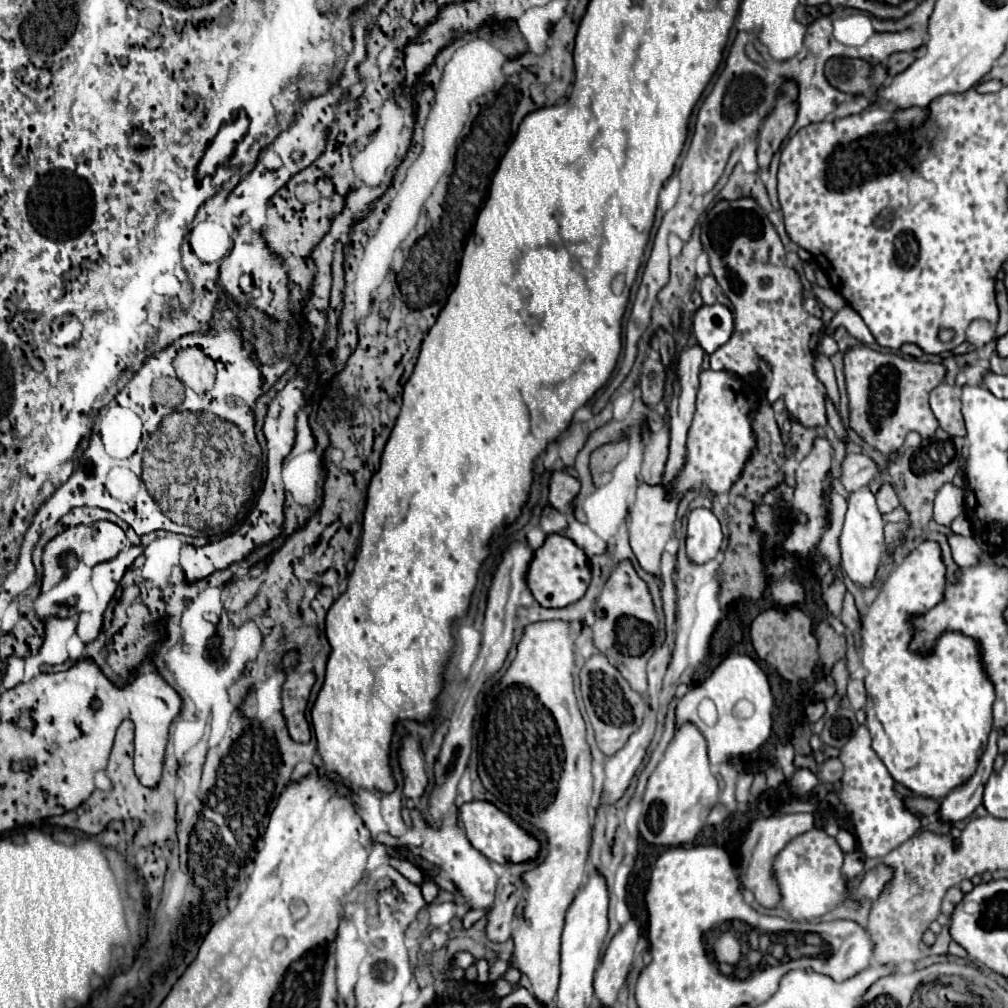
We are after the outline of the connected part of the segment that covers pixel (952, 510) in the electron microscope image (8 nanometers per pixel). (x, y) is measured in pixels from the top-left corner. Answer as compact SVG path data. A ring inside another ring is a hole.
M946 483L934 500L933 519L941 525L950 526L956 517L965 511L964 491Z

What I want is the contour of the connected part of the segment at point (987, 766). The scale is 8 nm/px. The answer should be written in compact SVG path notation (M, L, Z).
M992 728L990 736L988 736L986 750L980 758L980 764L978 764L974 776L970 776L970 780L966 780L966 784L960 784L958 788L954 788L954 792L950 792L950 796L942 798L940 816L944 820L948 820L948 822L964 820L982 804L984 784L992 774L992 764L994 764L994 758L998 754L998 748L996 748L998 736L1000 736L1000 732L996 728Z

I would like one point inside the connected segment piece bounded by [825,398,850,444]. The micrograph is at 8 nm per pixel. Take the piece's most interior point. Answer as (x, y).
(834, 421)

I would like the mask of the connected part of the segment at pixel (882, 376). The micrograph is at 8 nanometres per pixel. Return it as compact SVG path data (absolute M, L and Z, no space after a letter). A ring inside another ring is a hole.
M868 346L852 348L844 354L850 428L886 458L902 448L906 434L912 430L922 438L930 438L938 428L938 420L930 410L928 396L930 390L944 380L944 374L946 368L942 364L904 360L896 354L876 352Z

